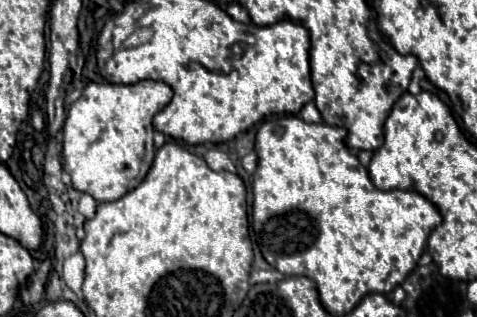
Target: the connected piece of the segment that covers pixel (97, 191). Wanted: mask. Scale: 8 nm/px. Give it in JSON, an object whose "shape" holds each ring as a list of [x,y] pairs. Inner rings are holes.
{"shape":[[[141,80],[137,84],[87,84],[83,96],[73,102],[67,114],[67,128],[63,124],[63,170],[71,174],[73,188],[91,194],[97,202],[113,202],[123,198],[129,190],[139,186],[147,176],[155,158],[153,146],[153,116],[161,112],[173,98],[171,86],[157,80]]]}

